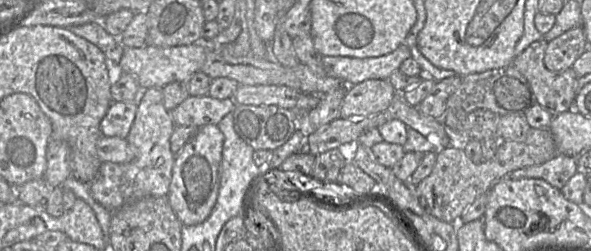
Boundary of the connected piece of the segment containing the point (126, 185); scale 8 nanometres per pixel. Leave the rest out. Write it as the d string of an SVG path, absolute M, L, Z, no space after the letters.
M162 88L142 90L137 99L136 116L126 138L133 149L134 159L122 164L102 162L97 176L90 183L92 197L114 212L144 197L167 196L176 157L170 147L170 138L175 127L170 112L164 106Z

